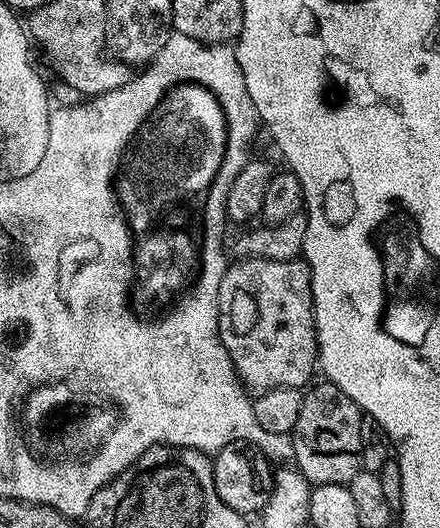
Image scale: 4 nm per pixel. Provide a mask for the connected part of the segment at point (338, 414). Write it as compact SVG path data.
M328 381L320 382L314 382L301 396L299 421L295 421L295 429L291 433L292 462L313 487L347 485L363 470L361 465L363 413L355 405L355 401L351 401L351 397L347 397L347 393L339 389L339 385Z

